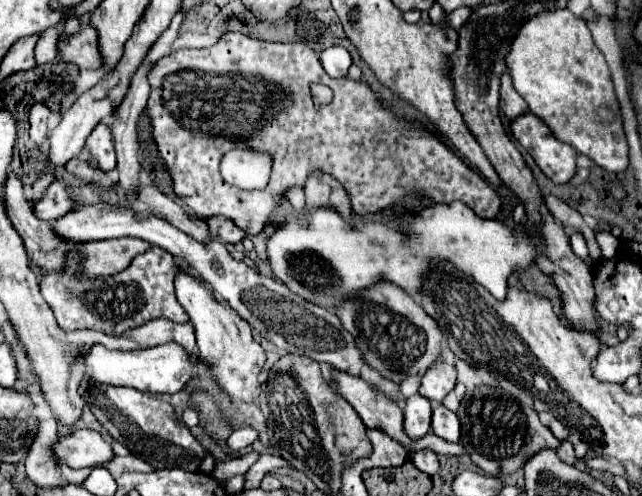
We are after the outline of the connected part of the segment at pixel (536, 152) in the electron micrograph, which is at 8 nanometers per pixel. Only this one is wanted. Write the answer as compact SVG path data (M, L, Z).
M526 112L510 122L510 130L546 178L554 184L566 184L572 180L576 174L576 150L564 142L558 142L538 116Z

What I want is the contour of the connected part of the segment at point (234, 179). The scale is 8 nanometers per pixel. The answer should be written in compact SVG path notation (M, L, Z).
M232 150L224 154L220 172L222 178L242 190L262 190L270 176L270 156L250 150Z

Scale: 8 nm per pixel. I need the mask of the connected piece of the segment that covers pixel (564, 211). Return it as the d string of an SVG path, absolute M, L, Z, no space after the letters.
M546 196L546 206L548 210L552 212L552 216L564 226L566 235L570 237L574 232L580 232L585 237L589 255L594 262L601 258L601 250L596 242L595 233L593 228L597 220L593 217L589 217L589 224L586 223L583 216L580 216L574 208L570 208L566 202L562 202L560 198L556 196Z

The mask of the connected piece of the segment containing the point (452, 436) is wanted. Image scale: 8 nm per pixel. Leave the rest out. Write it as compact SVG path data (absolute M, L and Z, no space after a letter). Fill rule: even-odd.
M442 404L432 410L430 430L436 436L440 436L440 438L444 438L448 442L458 442L458 438L460 438L460 422L458 422L456 414L450 412L448 408L444 408Z

